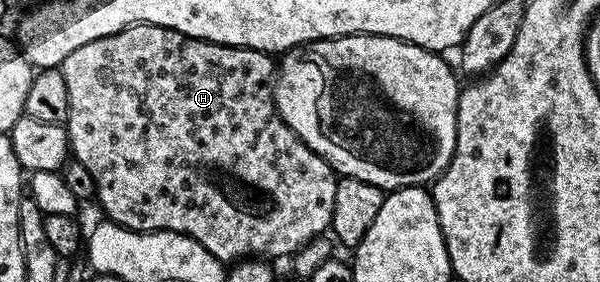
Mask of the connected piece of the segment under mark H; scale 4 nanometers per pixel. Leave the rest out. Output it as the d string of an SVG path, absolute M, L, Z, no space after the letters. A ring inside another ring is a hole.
M133 24L119 34L111 34L107 38L87 42L87 46L79 46L75 54L67 54L60 69L67 82L69 99L69 119L63 125L69 137L69 151L72 159L82 163L87 168L87 174L94 179L96 203L101 203L102 210L109 215L106 217L112 223L136 232L182 232L195 238L195 242L207 246L215 258L226 262L269 256L289 258L312 242L314 237L330 231L338 173L323 157L312 152L277 113L277 107L273 105L275 60L270 53L212 44L154 24Z

